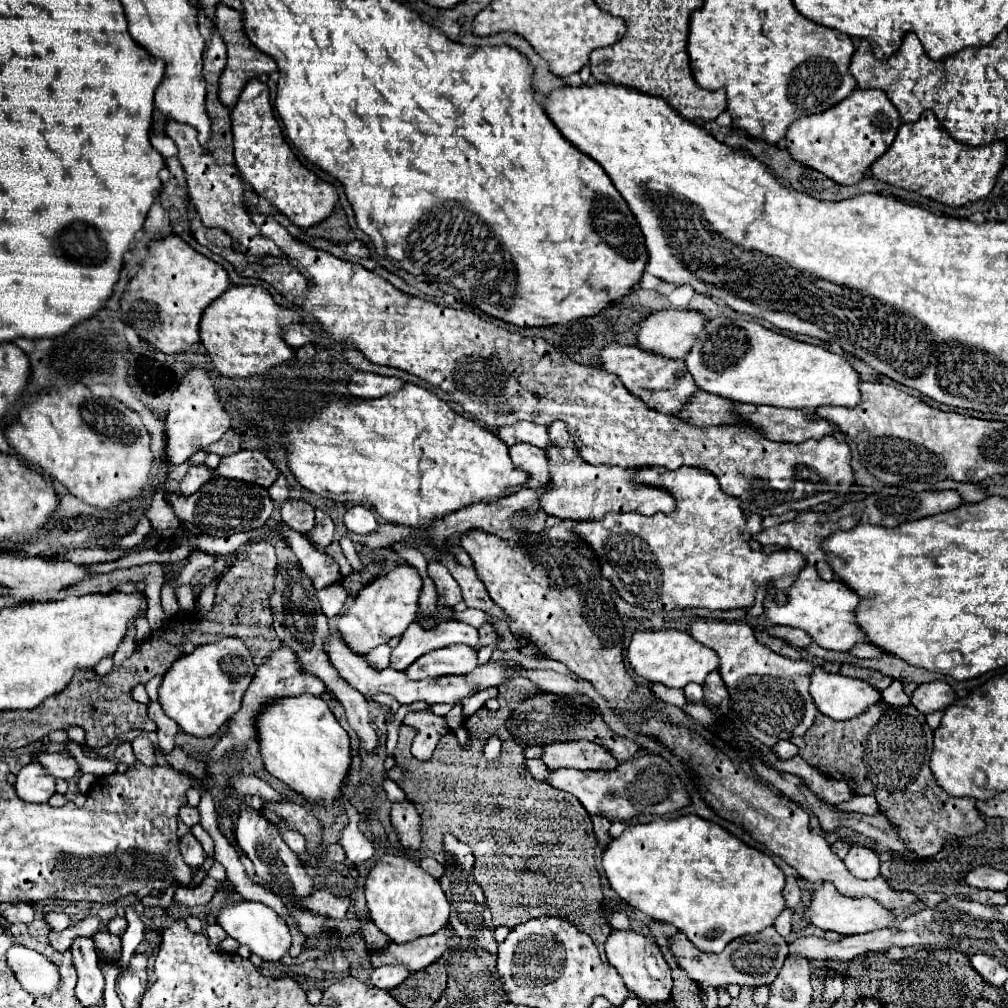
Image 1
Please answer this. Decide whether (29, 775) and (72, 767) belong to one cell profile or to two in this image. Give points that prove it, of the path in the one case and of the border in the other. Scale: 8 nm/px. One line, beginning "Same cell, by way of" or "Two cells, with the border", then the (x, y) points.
Two cells, with the border (33, 761), (40, 762), (40, 764), (42, 764), (42, 766), (48, 771), (48, 774), (51, 774), (53, 777), (57, 778)

